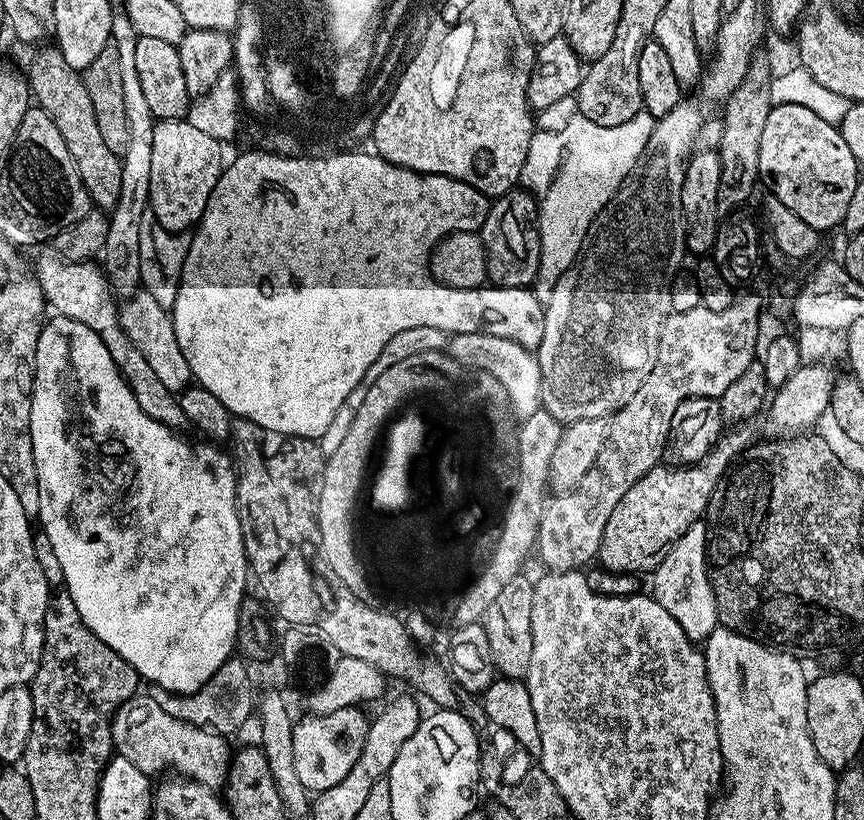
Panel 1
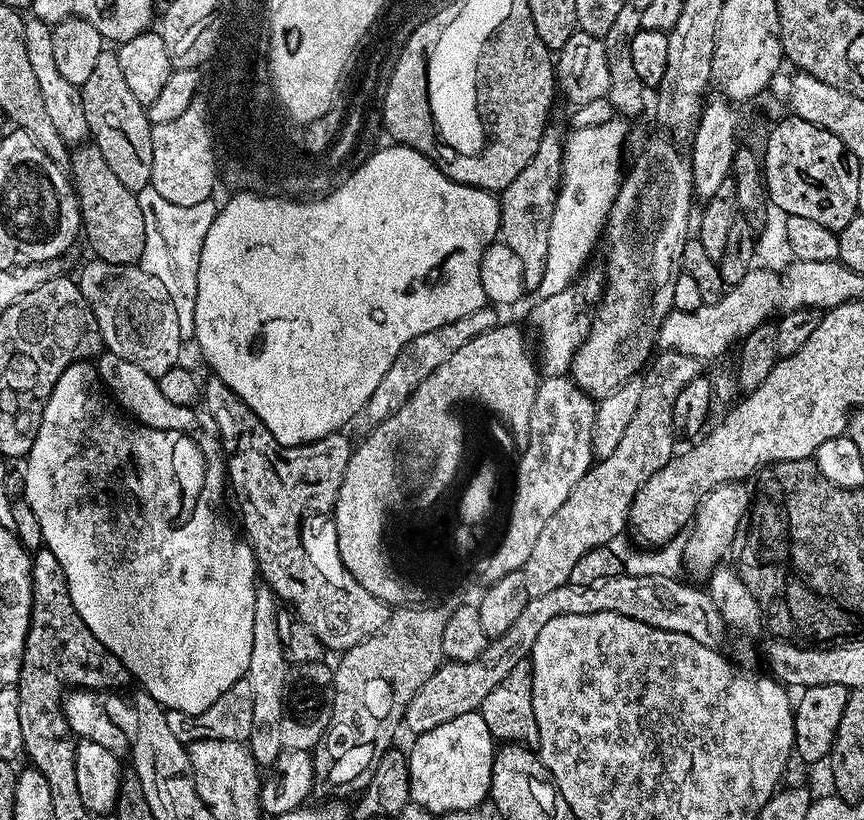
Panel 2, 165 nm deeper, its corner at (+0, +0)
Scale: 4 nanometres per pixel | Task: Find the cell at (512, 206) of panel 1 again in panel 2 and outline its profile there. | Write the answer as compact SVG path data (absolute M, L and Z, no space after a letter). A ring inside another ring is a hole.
M556 122L549 123L542 134L542 142L538 142L538 150L534 150L534 158L526 162L526 170L522 170L522 174L518 174L499 197L500 236L503 243L510 246L521 259L524 286L530 292L539 291L543 275L546 274L550 225L561 188L565 139L565 129L560 129Z

